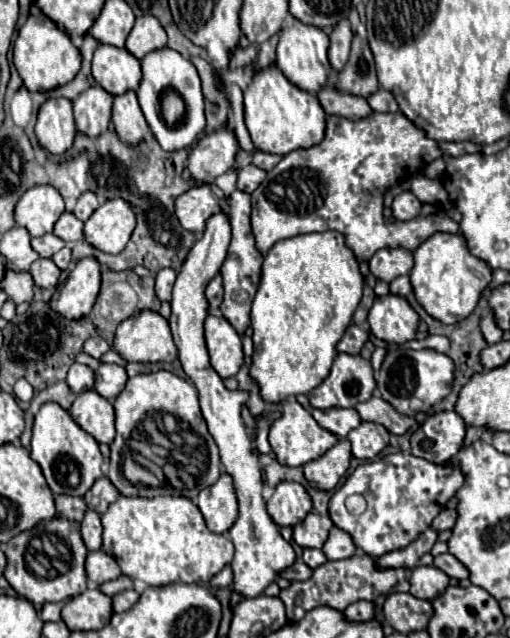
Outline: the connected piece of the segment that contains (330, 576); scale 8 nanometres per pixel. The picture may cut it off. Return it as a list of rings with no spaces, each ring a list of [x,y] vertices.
[[[355,554],[345,560],[325,562],[323,566],[313,570],[313,576],[309,580],[291,582],[289,588],[281,590],[279,598],[283,600],[283,604],[287,608],[287,620],[299,622],[309,610],[319,608],[323,604],[327,608],[343,612],[345,606],[359,602],[359,600],[375,602],[381,594],[387,594],[401,580],[403,580],[403,570],[389,570],[389,574],[377,574],[377,568],[373,566],[373,558],[369,558],[367,554]]]

